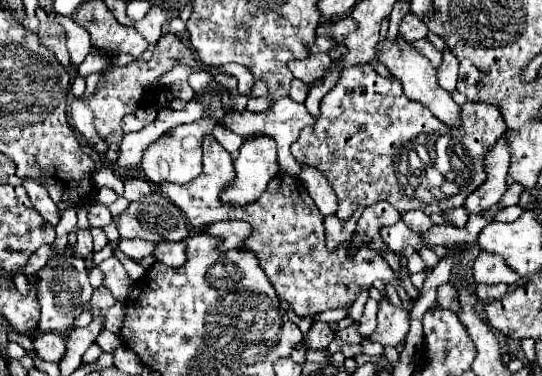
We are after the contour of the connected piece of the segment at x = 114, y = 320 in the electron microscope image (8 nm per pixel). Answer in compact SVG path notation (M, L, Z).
M116 302L116 304L114 304L112 308L108 308L108 310L94 308L94 310L92 310L92 316L94 316L94 318L102 318L102 328L104 328L104 330L110 330L110 332L118 334L120 328L122 328L124 312L126 312L124 304L122 304L122 302Z

